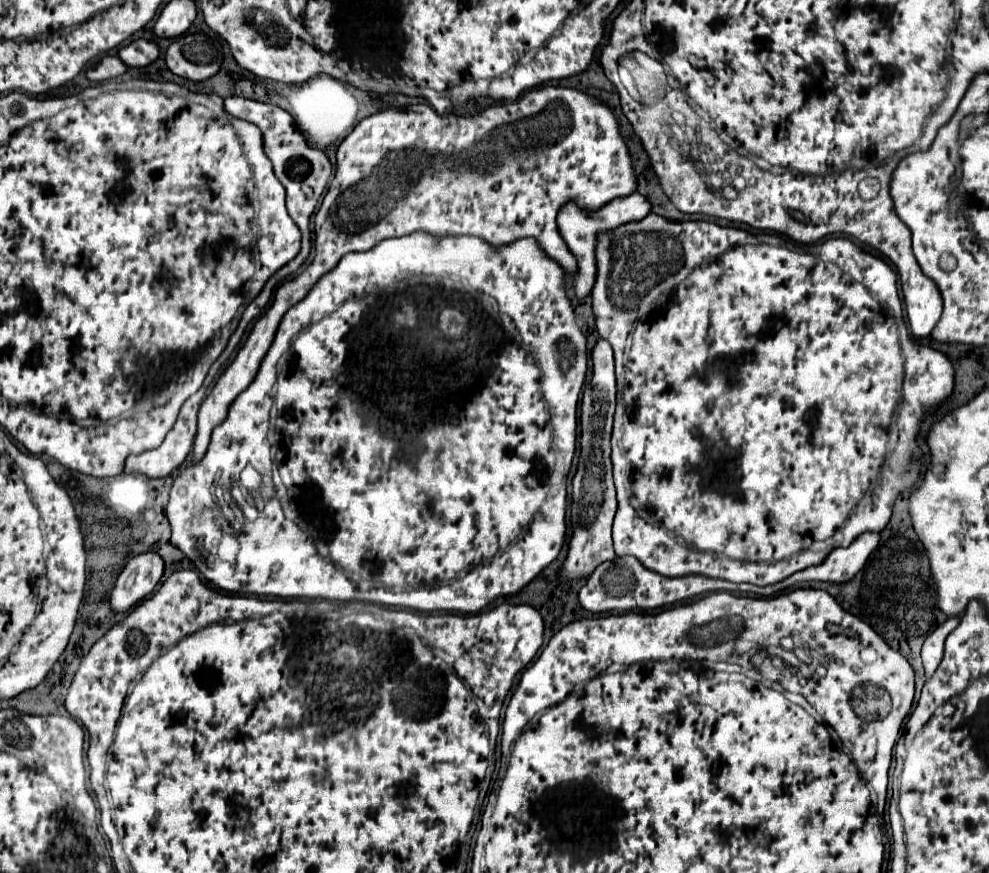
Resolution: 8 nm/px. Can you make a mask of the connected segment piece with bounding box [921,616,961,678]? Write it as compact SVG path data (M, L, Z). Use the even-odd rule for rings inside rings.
M953 616L953 618L947 618L923 644L921 648L921 658L923 658L923 666L925 666L925 676L933 676L933 672L937 670L937 666L941 664L941 658L943 658L943 644L945 644L945 638L949 636L951 630L957 628L961 616Z

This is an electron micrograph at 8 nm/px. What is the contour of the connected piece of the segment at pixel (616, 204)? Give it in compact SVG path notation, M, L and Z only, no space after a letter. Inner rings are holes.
M633 192L631 196L625 198L617 198L611 204L605 204L603 208L595 210L595 212L585 212L579 210L573 202L565 204L557 216L557 224L559 224L559 232L563 236L563 240L567 242L569 250L575 254L577 262L579 262L579 272L575 276L575 296L579 300L583 300L585 296L591 294L591 288L595 284L595 240L599 236L599 232L611 232L615 228L619 228L621 224L629 224L629 222L639 222L643 220L647 214L651 212L651 202L641 196L639 192Z

